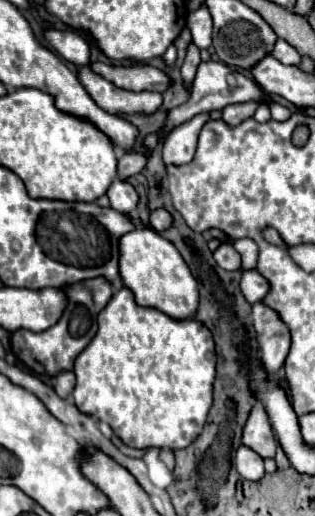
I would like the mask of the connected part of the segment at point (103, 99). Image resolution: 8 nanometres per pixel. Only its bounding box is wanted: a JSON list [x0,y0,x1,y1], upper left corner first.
[77,65,163,115]

